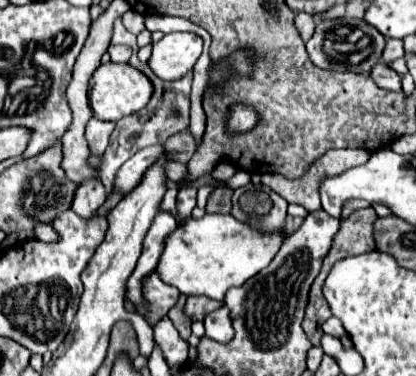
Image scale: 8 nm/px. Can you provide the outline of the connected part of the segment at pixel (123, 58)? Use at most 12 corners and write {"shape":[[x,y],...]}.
{"shape":[[110,45],[112,63],[126,63],[132,49],[126,45]]}

